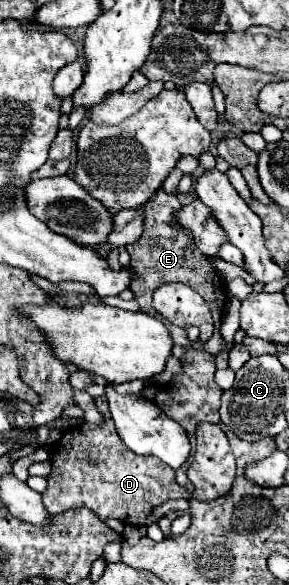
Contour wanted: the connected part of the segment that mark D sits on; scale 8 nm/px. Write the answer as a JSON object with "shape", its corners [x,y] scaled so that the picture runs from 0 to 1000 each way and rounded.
{"shape":[[[329,680],[329,687],[343,691],[343,701],[356,701],[356,711],[370,711],[370,721],[356,728],[301,728],[301,721],[287,721],[266,732],[239,732],[176,769],[183,803],[163,814],[170,834],[149,844],[163,872],[176,872],[176,879],[211,879],[246,868],[301,865],[329,872],[349,889],[405,885],[426,896],[488,899],[522,872],[571,855],[661,855],[668,848],[606,824],[599,800],[578,800],[550,783],[481,779],[426,762],[426,752],[377,718],[363,680]]]}

